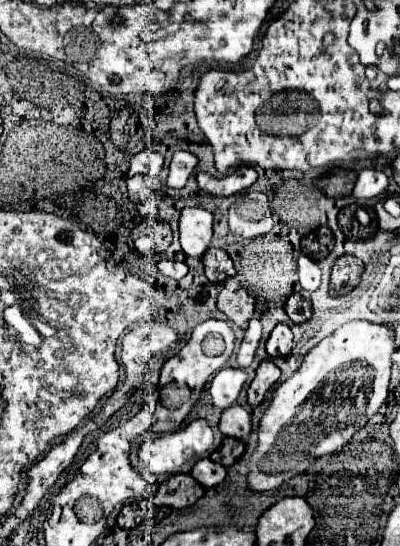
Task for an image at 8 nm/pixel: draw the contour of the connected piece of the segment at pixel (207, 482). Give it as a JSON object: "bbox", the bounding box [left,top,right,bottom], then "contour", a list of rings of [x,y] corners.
{"bbox":[190,458,226,488],"contour":[[[204,458],[204,460],[198,460],[198,462],[194,464],[194,468],[192,468],[190,474],[192,474],[192,478],[194,478],[196,482],[200,482],[204,488],[212,488],[212,486],[224,482],[224,478],[226,478],[226,468],[224,468],[222,464],[216,464],[216,462]]]}

